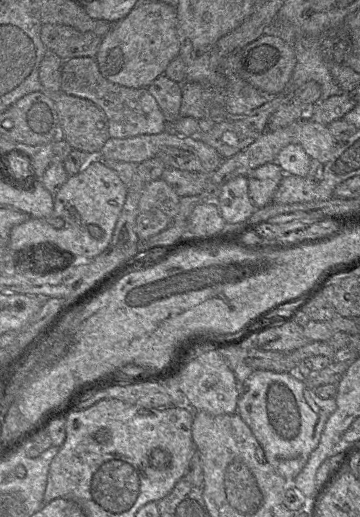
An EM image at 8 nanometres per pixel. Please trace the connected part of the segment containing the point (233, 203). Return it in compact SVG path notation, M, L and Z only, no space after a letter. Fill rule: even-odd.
M246 176L235 177L224 184L216 204L228 224L246 222L257 209L249 196Z

